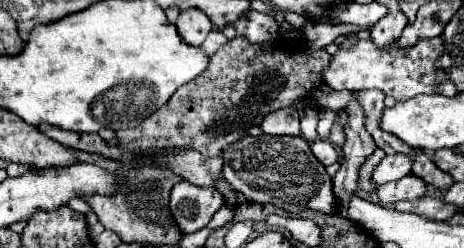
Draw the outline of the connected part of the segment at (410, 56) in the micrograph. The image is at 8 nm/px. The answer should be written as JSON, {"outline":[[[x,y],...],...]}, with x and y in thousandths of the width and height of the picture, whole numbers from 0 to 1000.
{"outline":[[[953,149],[901,165],[884,198],[858,198],[849,181],[836,206],[806,190],[802,165],[767,165],[754,190],[733,198],[716,222],[711,262],[694,286],[694,327],[720,367],[776,367],[776,359],[819,359],[832,383],[845,383],[853,407],[875,407],[901,375],[935,375],[935,343],[966,302],[940,278],[940,238],[953,222],[957,165]]]}

